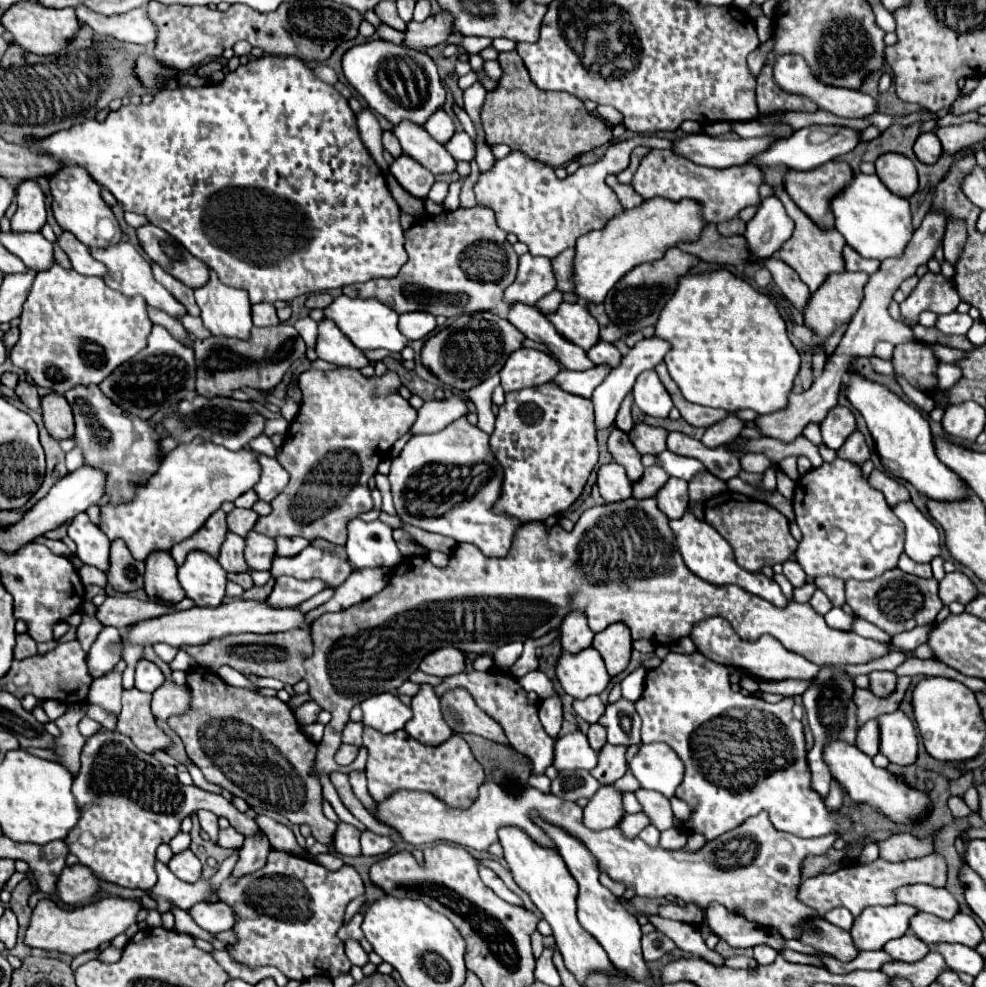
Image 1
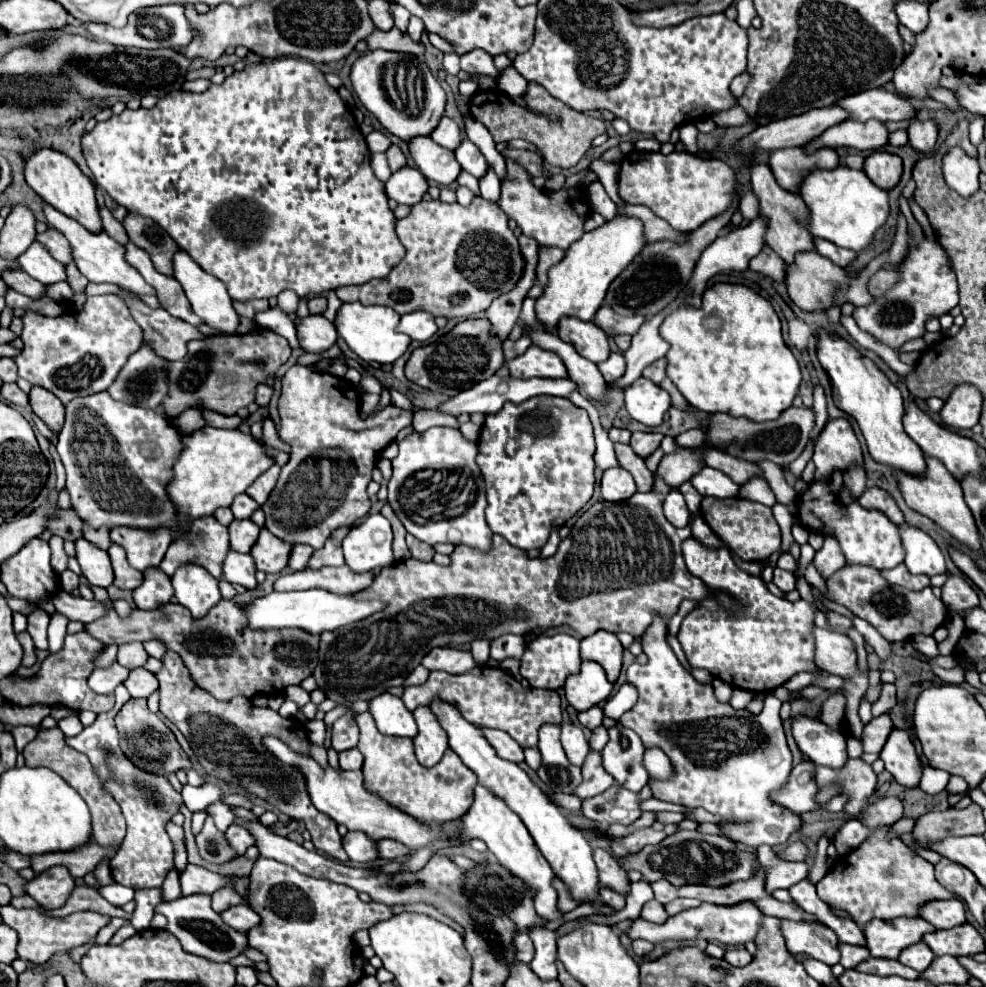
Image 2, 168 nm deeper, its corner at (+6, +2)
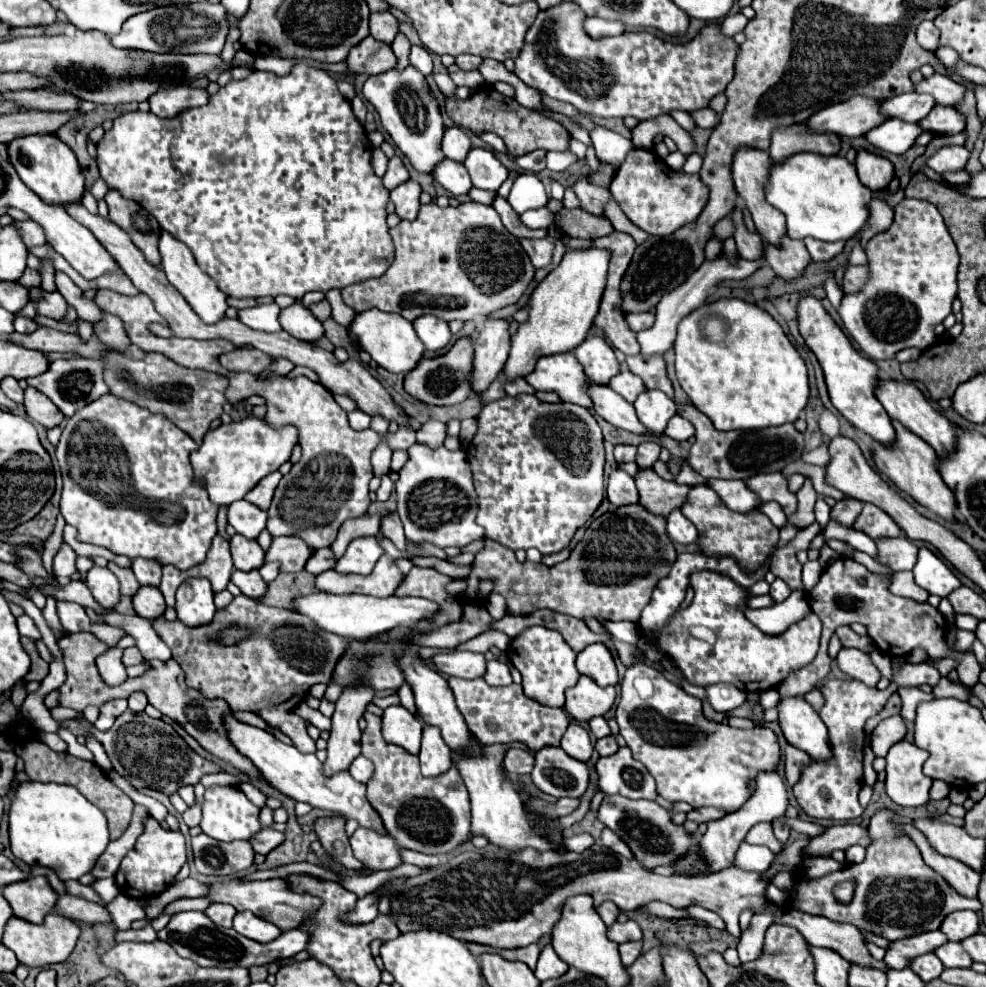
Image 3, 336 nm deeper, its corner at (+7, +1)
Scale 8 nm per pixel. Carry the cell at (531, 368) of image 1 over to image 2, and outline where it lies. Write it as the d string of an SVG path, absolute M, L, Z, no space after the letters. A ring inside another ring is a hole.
M531 346L525 354L507 362L513 378L569 378L565 364L559 360L555 352L543 350L539 346Z

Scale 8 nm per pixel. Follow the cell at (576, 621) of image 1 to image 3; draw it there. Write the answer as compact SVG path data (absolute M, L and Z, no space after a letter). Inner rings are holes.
M540 625L530 627L512 639L508 655L512 665L522 673L522 687L528 697L534 697L536 701L550 707L564 707L564 691L576 685L580 673L574 665L576 651L564 641L558 631Z

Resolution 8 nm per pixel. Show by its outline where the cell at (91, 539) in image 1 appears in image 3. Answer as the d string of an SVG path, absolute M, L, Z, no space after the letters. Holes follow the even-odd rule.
M94 565L86 575L86 585L90 587L94 599L100 605L114 609L114 605L120 599L120 589L118 589L118 579L110 573L108 567Z

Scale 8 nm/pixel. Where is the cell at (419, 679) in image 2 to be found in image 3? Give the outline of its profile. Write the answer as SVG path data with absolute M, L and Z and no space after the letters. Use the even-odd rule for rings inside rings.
M404 683L400 689L398 689L398 695L400 695L400 703L402 707L406 707L410 713L414 713L414 693L412 693L412 687L408 683Z

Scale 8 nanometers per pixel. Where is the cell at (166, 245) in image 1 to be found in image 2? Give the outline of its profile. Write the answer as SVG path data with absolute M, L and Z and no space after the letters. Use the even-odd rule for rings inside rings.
M129 212L123 220L123 226L125 226L129 240L151 256L155 268L161 274L171 276L173 274L173 252L177 252L179 248L173 242L173 238L157 222L137 212Z

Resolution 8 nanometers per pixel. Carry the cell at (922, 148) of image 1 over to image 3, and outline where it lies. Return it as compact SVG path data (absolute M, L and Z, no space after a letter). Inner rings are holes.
M934 105L928 117L918 121L918 125L922 131L928 131L934 135L958 135L960 131L964 131L964 117L952 107Z

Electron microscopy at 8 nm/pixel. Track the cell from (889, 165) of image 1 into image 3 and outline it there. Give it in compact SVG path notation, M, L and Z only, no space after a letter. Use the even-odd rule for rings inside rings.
M858 151L854 165L858 169L858 177L862 185L866 185L872 191L886 189L894 179L894 165L886 157L868 151Z

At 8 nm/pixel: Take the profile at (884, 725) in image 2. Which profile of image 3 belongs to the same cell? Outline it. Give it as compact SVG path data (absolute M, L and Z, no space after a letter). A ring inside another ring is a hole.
M900 715L888 717L888 719L884 719L884 721L872 731L870 747L872 747L872 751L874 751L876 757L886 757L890 745L902 741L904 735L906 735L904 719L902 719Z

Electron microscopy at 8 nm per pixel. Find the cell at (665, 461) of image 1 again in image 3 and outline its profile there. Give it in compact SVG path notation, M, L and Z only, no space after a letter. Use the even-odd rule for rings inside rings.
M716 479L716 481L708 481L706 483L710 489L714 489L724 505L728 505L728 509L732 511L740 511L740 513L746 513L746 511L752 511L756 509L762 501L744 485L744 481L724 481L724 479Z

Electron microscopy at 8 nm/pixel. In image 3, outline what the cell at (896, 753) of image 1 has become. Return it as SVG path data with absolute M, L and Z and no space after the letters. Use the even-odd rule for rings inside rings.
M898 741L886 755L886 793L904 807L918 807L928 803L928 789L932 779L922 773L922 763L928 753L914 743Z

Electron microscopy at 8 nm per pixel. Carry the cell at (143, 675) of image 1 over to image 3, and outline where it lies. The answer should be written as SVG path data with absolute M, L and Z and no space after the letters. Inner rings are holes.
M132 693L132 695L128 697L128 705L130 705L130 711L140 713L140 711L144 711L144 707L148 705L148 701L146 701L144 693Z

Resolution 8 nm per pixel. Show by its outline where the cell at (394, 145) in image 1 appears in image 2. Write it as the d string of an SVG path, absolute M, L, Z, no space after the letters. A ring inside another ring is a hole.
M391 146L387 152L387 158L389 158L389 168L391 168L391 172L397 172L397 170L401 170L405 164L407 164L407 160L405 160L405 154L399 150L399 146Z

